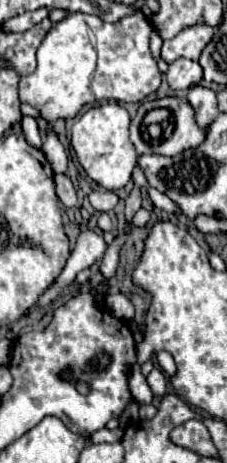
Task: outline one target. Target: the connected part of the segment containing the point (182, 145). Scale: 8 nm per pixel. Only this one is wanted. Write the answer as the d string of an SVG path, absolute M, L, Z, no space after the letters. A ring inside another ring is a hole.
M163 97L163 99L155 99L155 101L149 101L149 103L141 105L139 115L131 121L131 137L133 137L133 143L137 145L139 155L159 153L159 155L173 157L175 153L181 153L185 149L191 149L191 147L199 145L205 137L205 131L197 125L195 111L185 97ZM155 107L167 107L167 109L173 111L175 131L169 139L165 139L161 143L145 143L141 139L141 119L145 115L145 111L155 109Z

